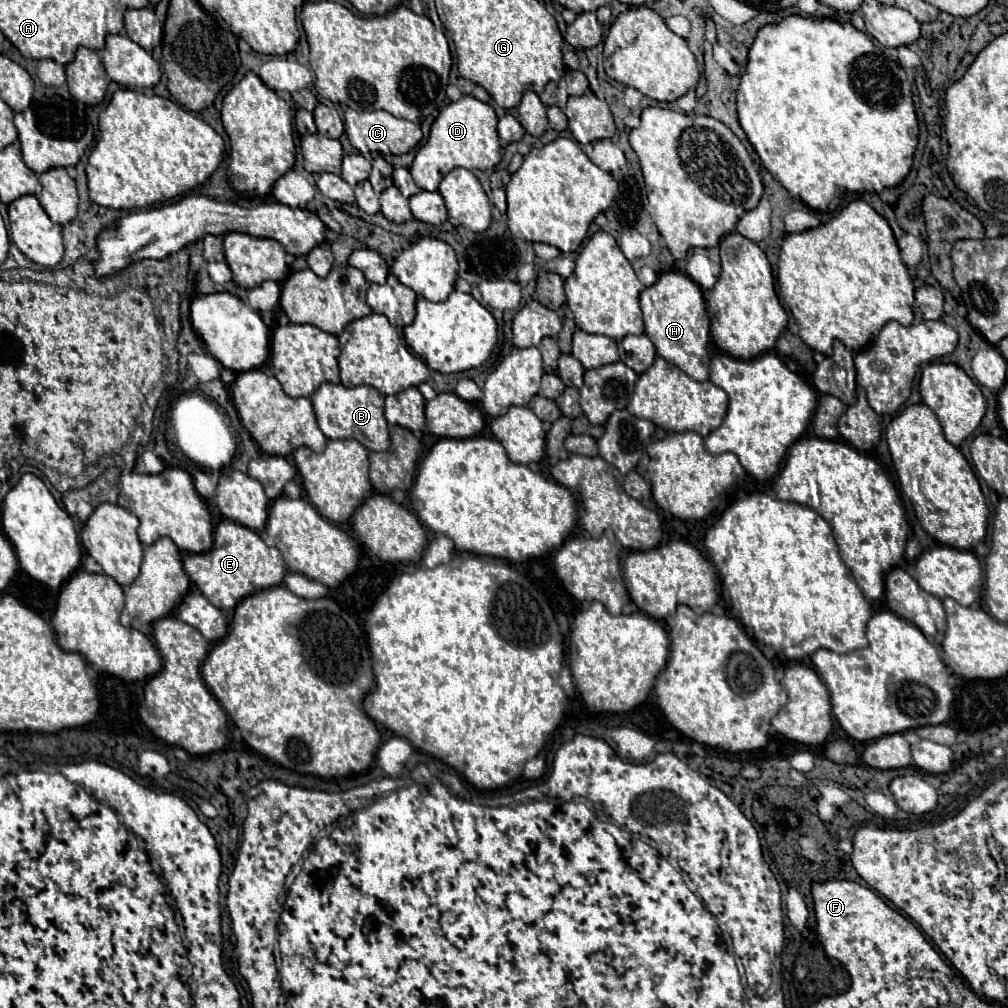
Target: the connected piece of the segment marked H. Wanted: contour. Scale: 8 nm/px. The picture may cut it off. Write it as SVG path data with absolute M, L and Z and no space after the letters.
M667 271L667 273L661 273L657 283L647 287L639 299L641 299L643 319L645 319L645 335L655 345L657 355L677 365L691 379L707 381L709 379L707 343L709 343L710 320L699 285L695 285L695 281L691 281L691 277L687 277L681 271Z

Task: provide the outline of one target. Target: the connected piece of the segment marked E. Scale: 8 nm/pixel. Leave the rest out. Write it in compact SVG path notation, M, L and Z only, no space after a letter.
M227 519L217 525L213 549L209 553L185 555L183 565L191 581L219 609L233 609L249 593L281 585L285 573L283 555L279 549L267 547L253 529Z

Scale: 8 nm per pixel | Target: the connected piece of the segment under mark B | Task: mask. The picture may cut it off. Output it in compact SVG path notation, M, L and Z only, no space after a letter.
M323 383L313 395L311 403L317 415L317 423L327 439L357 439L369 451L389 449L389 431L383 413L383 395L371 385L343 387L341 383Z

